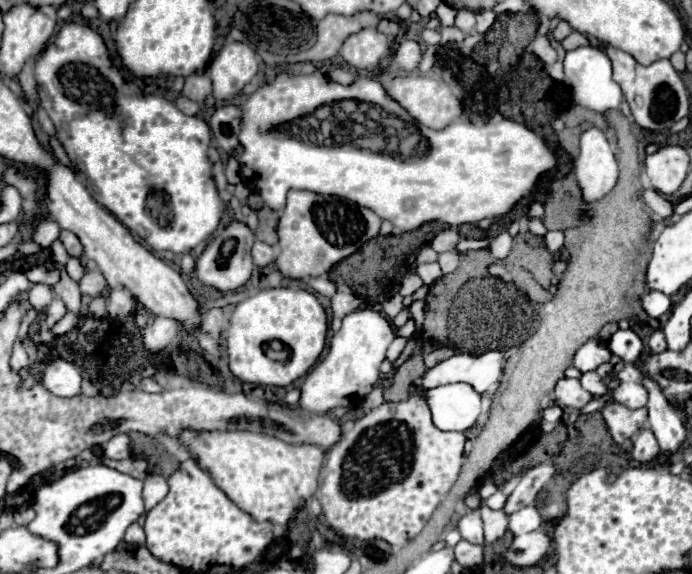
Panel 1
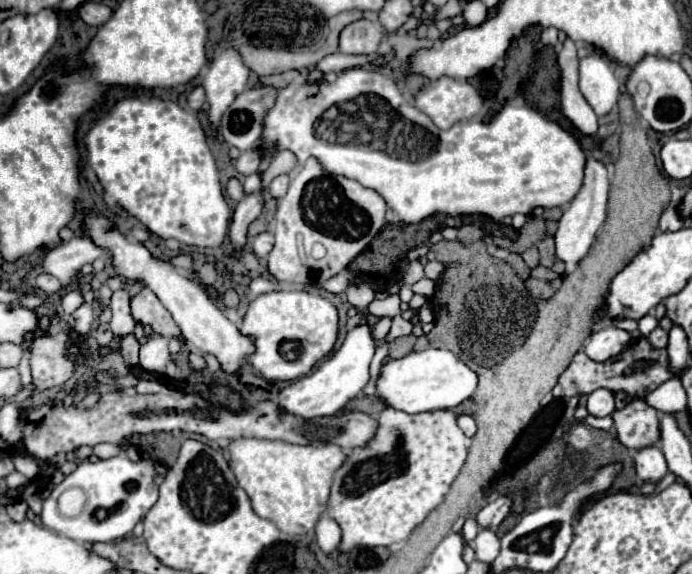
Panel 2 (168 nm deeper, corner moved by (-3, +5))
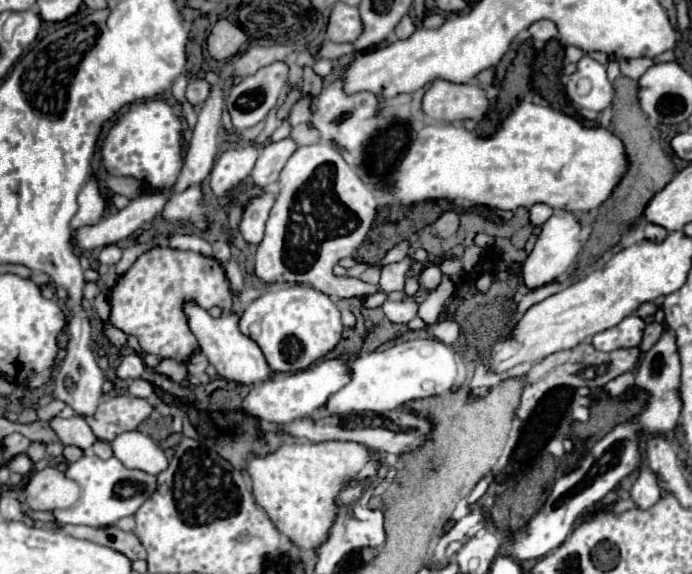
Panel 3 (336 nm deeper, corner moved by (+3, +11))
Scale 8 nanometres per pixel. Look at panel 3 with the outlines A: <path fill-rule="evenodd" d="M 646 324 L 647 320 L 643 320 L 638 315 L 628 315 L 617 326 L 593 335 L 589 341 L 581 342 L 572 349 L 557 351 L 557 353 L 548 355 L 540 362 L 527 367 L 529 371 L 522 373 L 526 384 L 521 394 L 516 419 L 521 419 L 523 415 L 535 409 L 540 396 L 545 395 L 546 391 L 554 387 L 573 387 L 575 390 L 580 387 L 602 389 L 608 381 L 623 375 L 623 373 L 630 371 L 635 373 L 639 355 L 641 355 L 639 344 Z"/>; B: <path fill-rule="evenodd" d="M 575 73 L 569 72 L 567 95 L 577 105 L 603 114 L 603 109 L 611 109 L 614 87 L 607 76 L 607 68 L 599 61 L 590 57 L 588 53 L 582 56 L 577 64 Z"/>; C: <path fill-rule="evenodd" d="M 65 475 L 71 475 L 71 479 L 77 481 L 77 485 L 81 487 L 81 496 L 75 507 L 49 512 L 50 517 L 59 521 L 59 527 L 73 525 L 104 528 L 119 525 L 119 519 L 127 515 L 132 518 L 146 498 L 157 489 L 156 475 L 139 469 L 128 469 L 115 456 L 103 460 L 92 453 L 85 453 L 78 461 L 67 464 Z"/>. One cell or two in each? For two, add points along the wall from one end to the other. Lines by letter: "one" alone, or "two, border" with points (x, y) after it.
A: two, border (589, 341), (595, 348), (603, 351), (638, 346)
B: one
C: one

